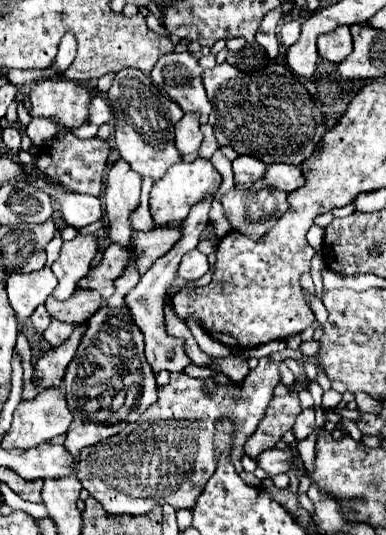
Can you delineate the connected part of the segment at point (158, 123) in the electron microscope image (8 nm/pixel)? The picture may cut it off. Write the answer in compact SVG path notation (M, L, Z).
M124 68L116 72L106 98L116 120L116 148L134 172L158 182L172 164L182 162L182 156L174 146L172 128L184 116L184 112L176 102L168 100L144 72L136 68Z

